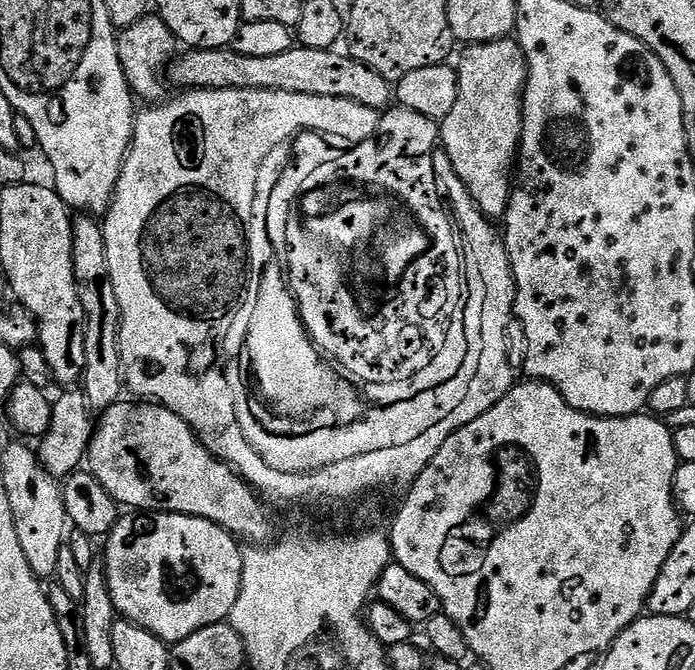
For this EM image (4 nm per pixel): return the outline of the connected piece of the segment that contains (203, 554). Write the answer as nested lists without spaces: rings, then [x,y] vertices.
[[[173,512],[124,514],[107,533],[107,540],[104,552],[102,548],[102,567],[108,573],[108,589],[117,613],[150,630],[150,634],[162,638],[165,644],[178,645],[206,626],[225,623],[234,610],[234,602],[238,602],[242,590],[244,552],[236,545],[237,537],[222,526],[206,518]]]

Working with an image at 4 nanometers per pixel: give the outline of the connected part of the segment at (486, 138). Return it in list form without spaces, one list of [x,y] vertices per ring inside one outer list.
[[[515,38],[470,44],[463,51],[464,57],[461,58],[460,64],[458,63],[458,102],[454,102],[454,110],[450,110],[450,114],[446,114],[440,124],[440,144],[454,166],[457,179],[464,183],[464,188],[478,206],[480,213],[496,222],[506,214],[512,197],[514,173],[518,168],[528,63],[519,40]]]

